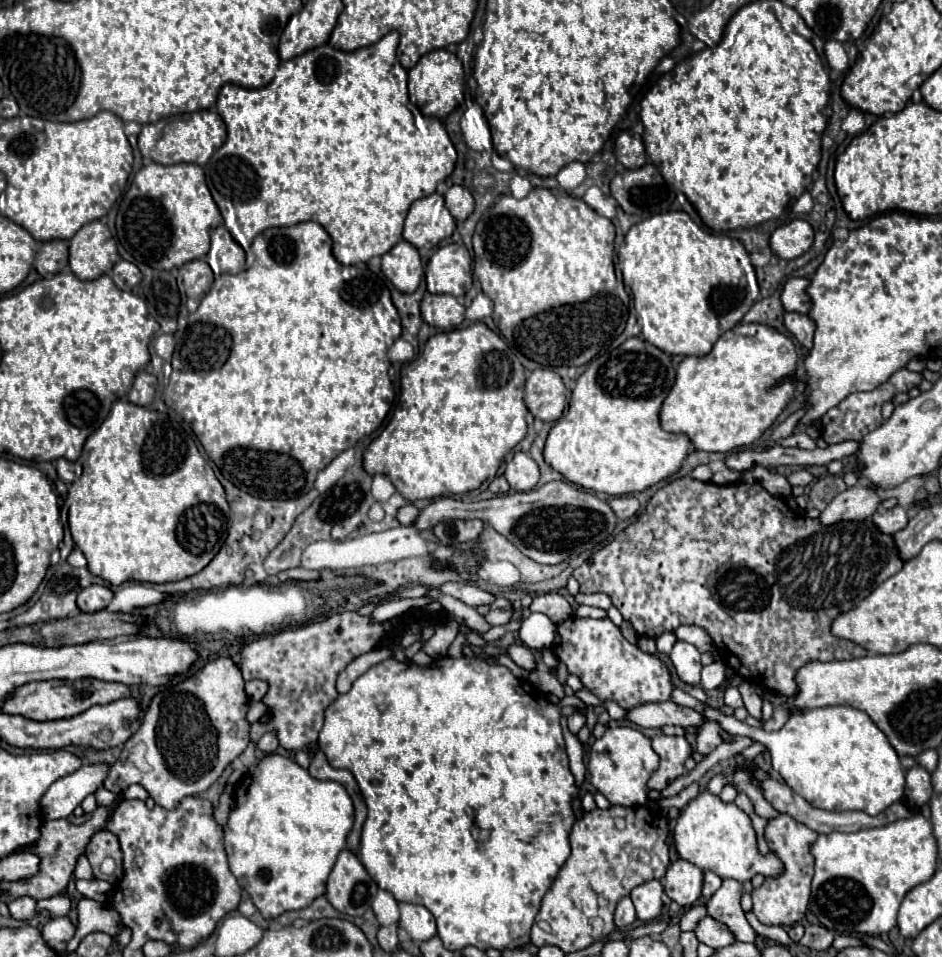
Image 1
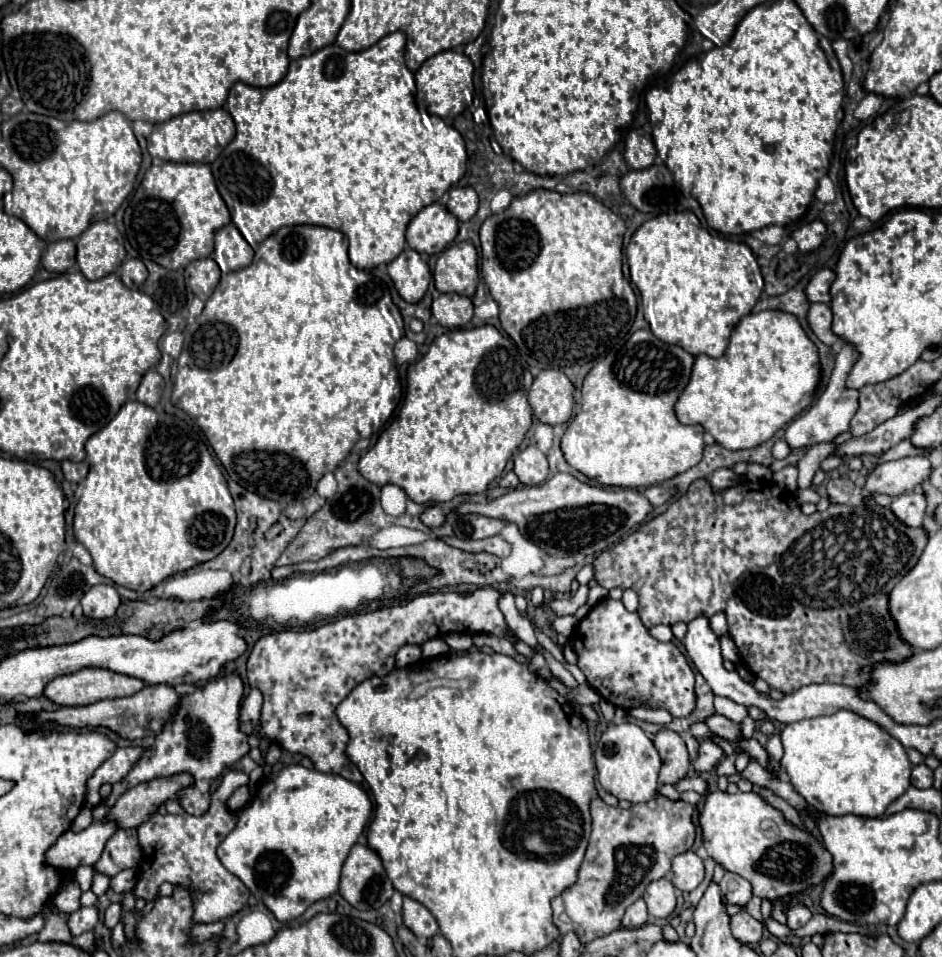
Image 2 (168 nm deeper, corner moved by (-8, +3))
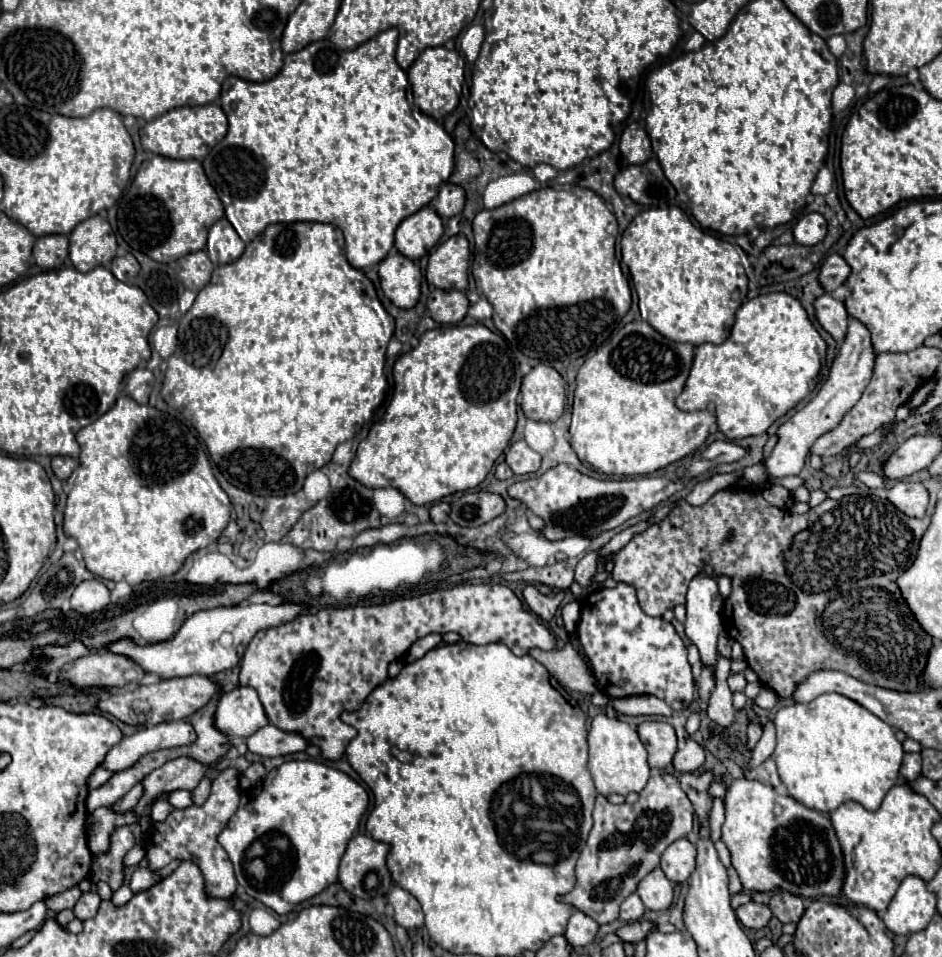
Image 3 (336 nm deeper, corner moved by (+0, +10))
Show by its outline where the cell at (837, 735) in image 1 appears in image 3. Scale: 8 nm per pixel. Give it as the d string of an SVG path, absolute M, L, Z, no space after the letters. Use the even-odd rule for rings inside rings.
M827 693L819 695L807 705L781 707L773 723L777 727L777 747L773 759L777 763L779 777L787 785L789 795L809 809L829 813L845 801L857 801L867 811L877 811L887 791L899 783L903 747L897 741L893 729L879 717L869 713L865 707L843 695Z

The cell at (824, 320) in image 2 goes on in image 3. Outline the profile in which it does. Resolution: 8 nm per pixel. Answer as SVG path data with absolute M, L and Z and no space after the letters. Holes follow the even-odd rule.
M821 295L815 299L815 317L819 321L819 325L837 341L841 343L841 339L845 337L847 331L847 323L849 323L849 315L845 311L843 301L833 299L831 295Z

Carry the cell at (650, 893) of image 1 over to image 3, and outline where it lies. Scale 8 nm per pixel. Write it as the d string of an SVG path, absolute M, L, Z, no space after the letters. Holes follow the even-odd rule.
M657 867L647 877L641 879L637 887L637 895L643 905L651 911L665 911L673 903L673 885L665 877L665 873Z

